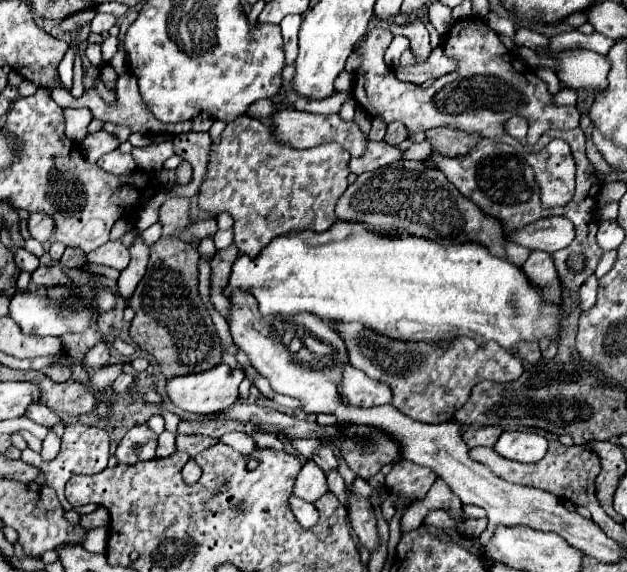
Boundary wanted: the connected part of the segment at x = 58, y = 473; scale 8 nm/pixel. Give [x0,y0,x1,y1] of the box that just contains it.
[22,423,110,514]

